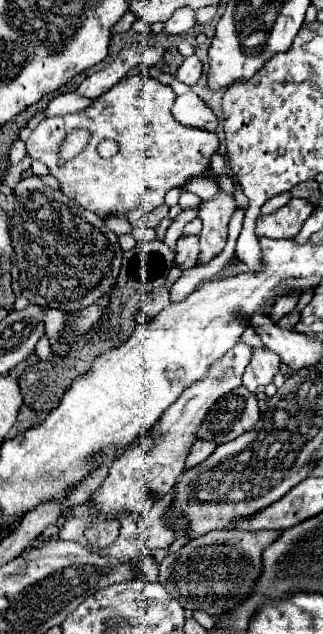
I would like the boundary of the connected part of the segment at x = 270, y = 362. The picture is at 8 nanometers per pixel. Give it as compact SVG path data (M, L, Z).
M255 349L251 363L243 373L243 385L251 393L257 393L259 389L267 387L273 381L273 377L279 373L279 365L281 365L279 355L275 355L269 349Z

